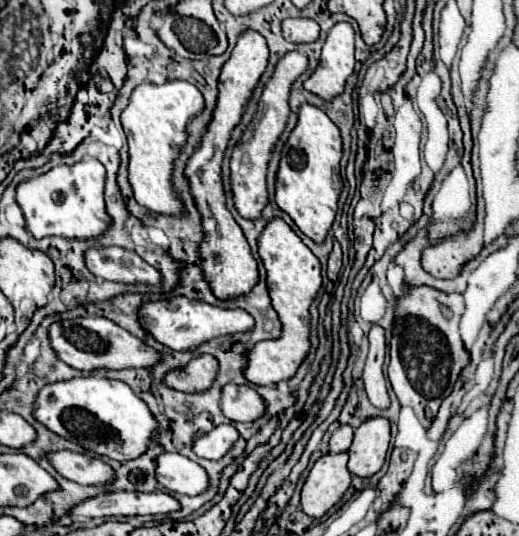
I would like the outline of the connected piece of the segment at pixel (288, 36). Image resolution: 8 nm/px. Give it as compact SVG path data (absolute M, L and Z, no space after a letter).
M290 17L282 21L282 35L286 41L292 43L312 43L318 39L320 27L316 21L306 17Z

